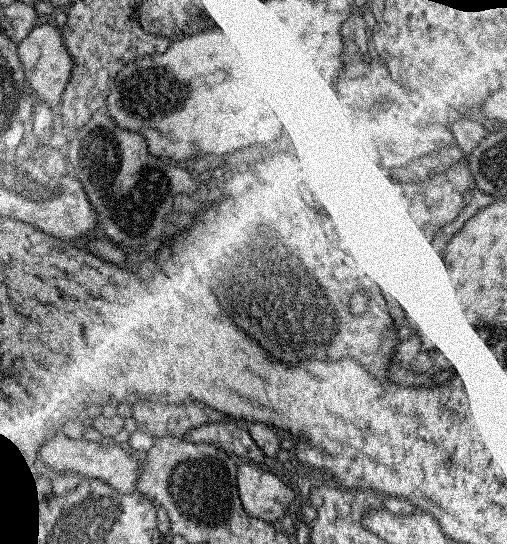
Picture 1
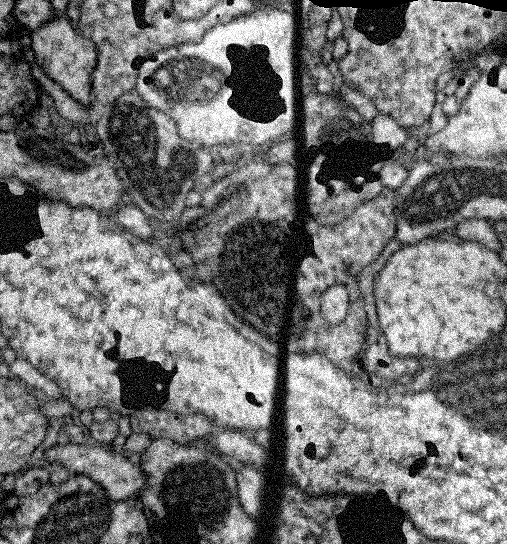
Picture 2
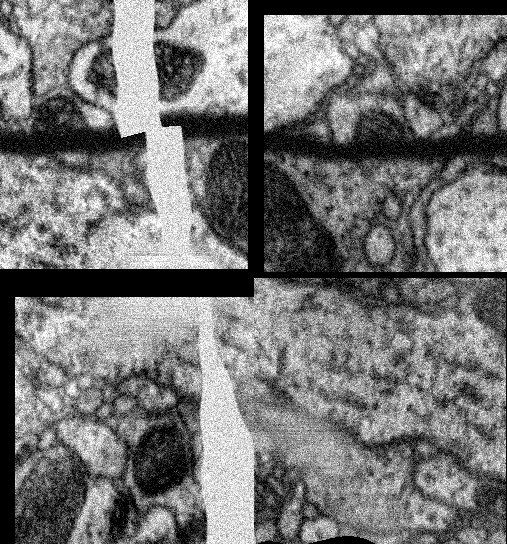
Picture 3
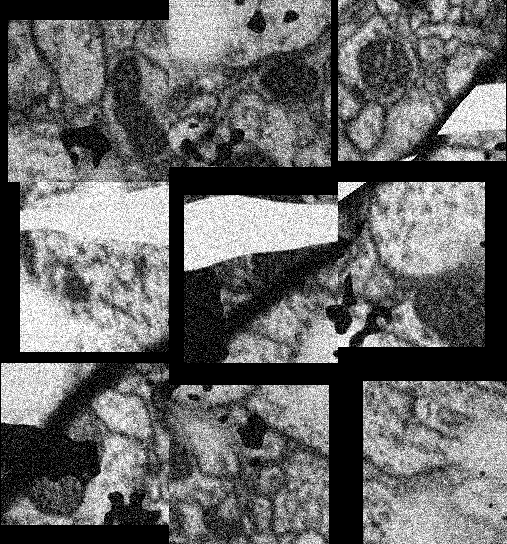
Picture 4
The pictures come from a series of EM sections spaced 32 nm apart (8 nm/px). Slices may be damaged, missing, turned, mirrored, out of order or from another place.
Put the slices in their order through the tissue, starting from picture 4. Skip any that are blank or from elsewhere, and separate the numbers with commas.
4, 3, 2, 1

